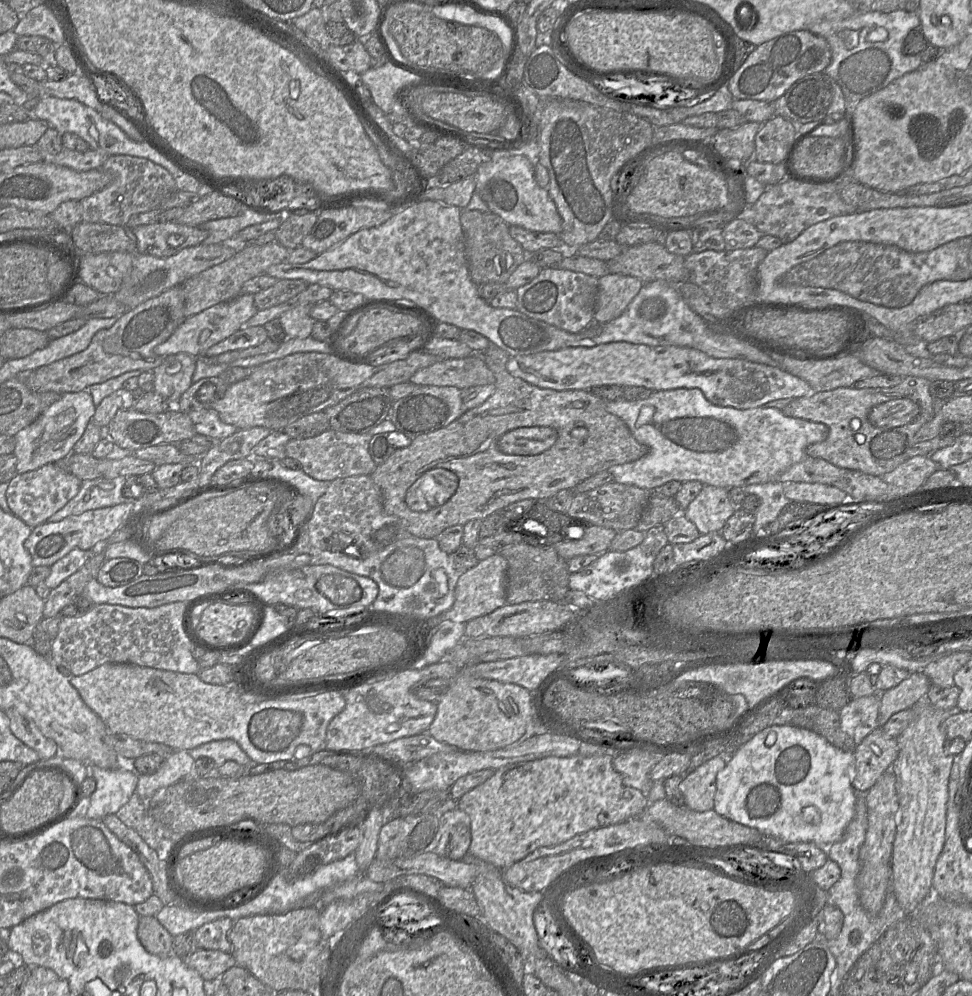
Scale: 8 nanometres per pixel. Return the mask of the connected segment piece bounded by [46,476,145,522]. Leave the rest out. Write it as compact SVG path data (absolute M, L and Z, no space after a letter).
M118 476L113 479L98 477L84 480L79 492L46 522L57 522L88 510L115 506L128 499L139 499L144 494L145 489L138 476Z

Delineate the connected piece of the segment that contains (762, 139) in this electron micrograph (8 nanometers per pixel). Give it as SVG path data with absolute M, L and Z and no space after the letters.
M774 115L767 122L763 123L761 129L755 136L755 152L753 159L759 162L773 164L782 163L783 165L786 165L792 148L801 134L802 132L797 133L797 125L791 120L782 116Z

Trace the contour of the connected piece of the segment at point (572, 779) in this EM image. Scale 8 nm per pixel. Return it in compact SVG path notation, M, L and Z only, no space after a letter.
M610 755L549 756L495 770L488 780L457 800L458 808L470 817L469 855L498 869L507 869L539 847L555 846L577 834L618 824L642 814L650 804L648 798L639 790L624 784L622 776L614 769L612 760Z

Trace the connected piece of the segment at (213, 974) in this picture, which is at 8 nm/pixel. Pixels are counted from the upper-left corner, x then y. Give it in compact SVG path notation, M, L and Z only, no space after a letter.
M197 949L188 958L183 959L203 980L220 978L224 972L236 965L231 953L220 950Z

